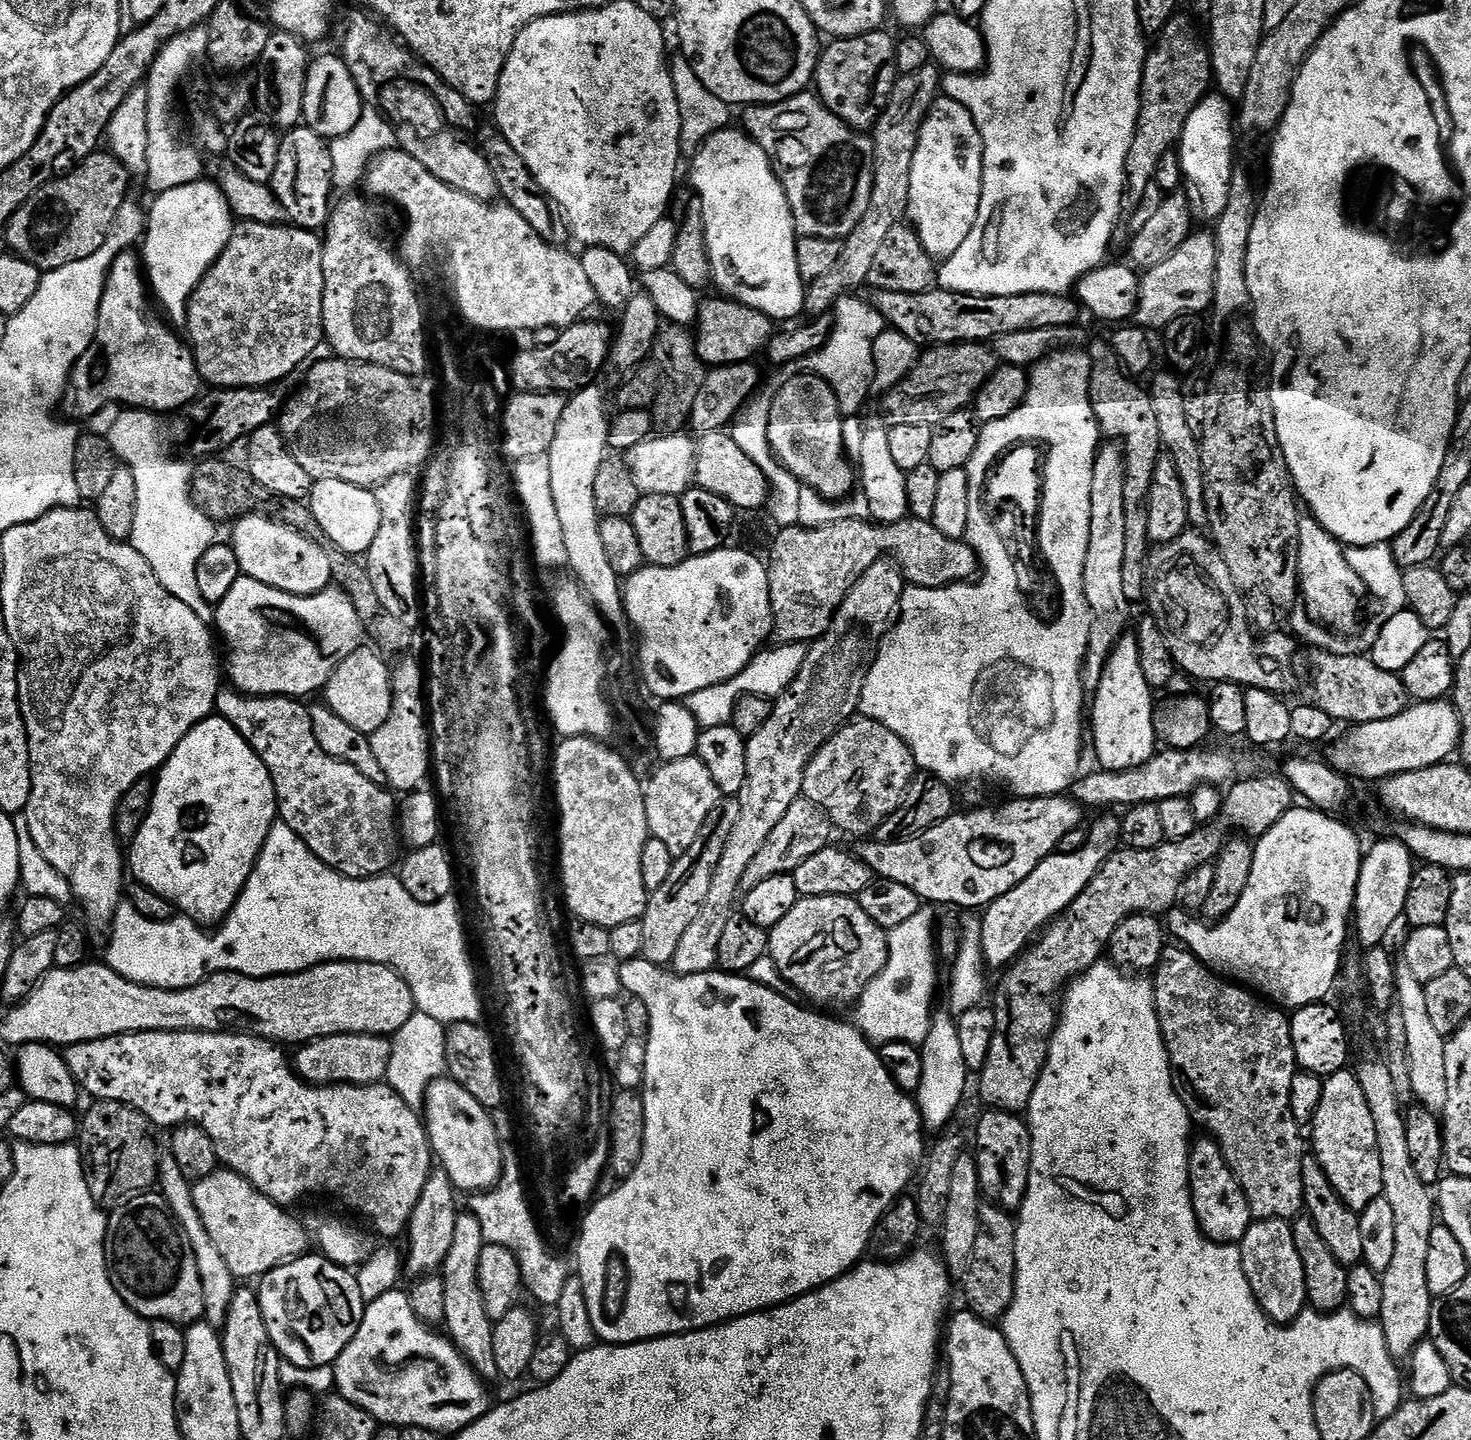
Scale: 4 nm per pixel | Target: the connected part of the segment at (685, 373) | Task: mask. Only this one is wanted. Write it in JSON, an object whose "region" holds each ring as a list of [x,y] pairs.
{"region":[[[664,326],[656,335],[652,343],[651,359],[660,370],[660,385],[656,401],[652,403],[652,419],[664,430],[680,430],[683,424],[687,425],[692,418],[694,398],[698,398],[698,390],[702,390],[706,365],[701,360],[696,349],[695,335],[684,326]]]}

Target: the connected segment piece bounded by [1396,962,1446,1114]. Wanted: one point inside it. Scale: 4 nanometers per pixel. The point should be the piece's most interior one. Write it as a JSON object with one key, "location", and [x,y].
{"location":[1427,1049]}

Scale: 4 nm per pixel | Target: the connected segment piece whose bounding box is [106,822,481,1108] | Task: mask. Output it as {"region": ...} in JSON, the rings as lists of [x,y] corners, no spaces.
{"region":[[[277,822],[272,825],[236,905],[219,927],[209,930],[187,918],[147,920],[134,905],[122,902],[106,936],[106,963],[130,982],[144,984],[148,988],[170,989],[189,988],[213,976],[215,972],[237,972],[243,976],[285,976],[319,964],[329,964],[332,960],[369,960],[371,964],[393,968],[404,979],[406,986],[410,986],[419,1010],[392,1037],[390,1065],[384,1080],[409,1106],[418,1108],[423,1105],[429,1086],[447,1071],[446,1026],[475,1024],[481,1019],[476,976],[468,961],[468,944],[464,941],[460,908],[454,901],[449,898],[437,904],[418,902],[406,894],[406,886],[402,886],[396,874],[373,876],[371,880],[346,878],[322,863],[308,849],[306,842],[302,842],[302,838],[290,830],[290,826]]]}

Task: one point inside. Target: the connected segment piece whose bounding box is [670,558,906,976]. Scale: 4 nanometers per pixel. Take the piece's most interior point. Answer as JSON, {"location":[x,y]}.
{"location":[825,695]}

